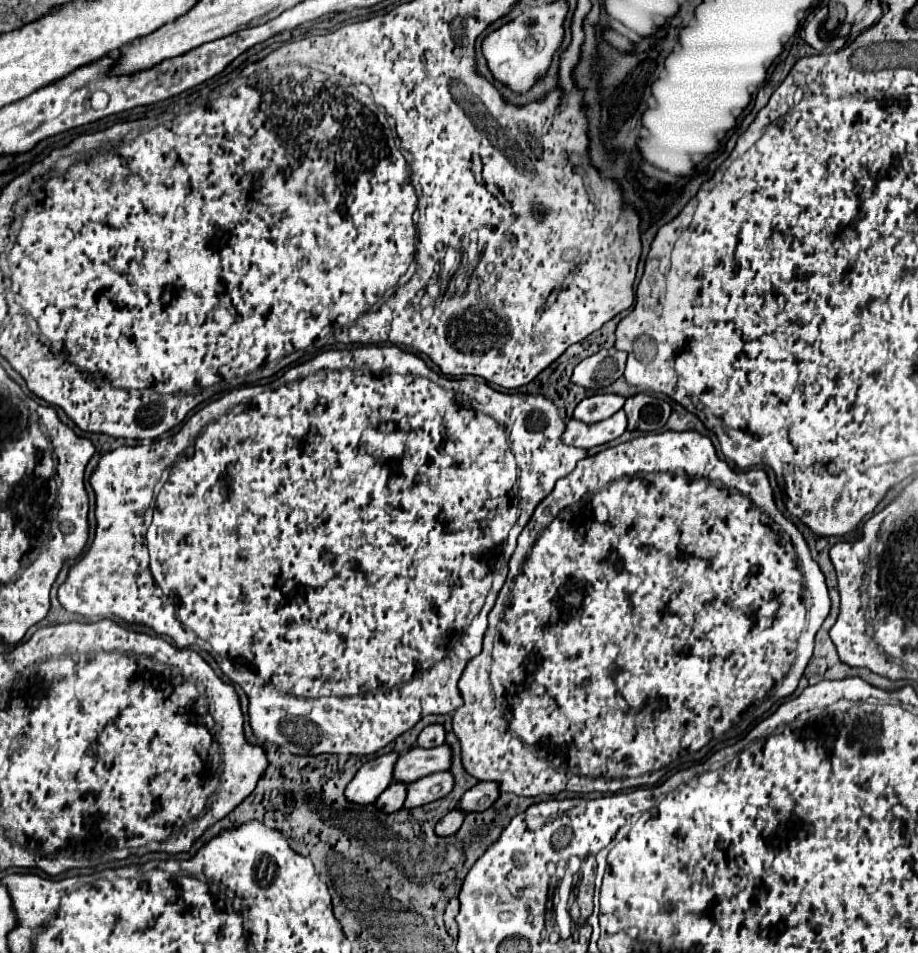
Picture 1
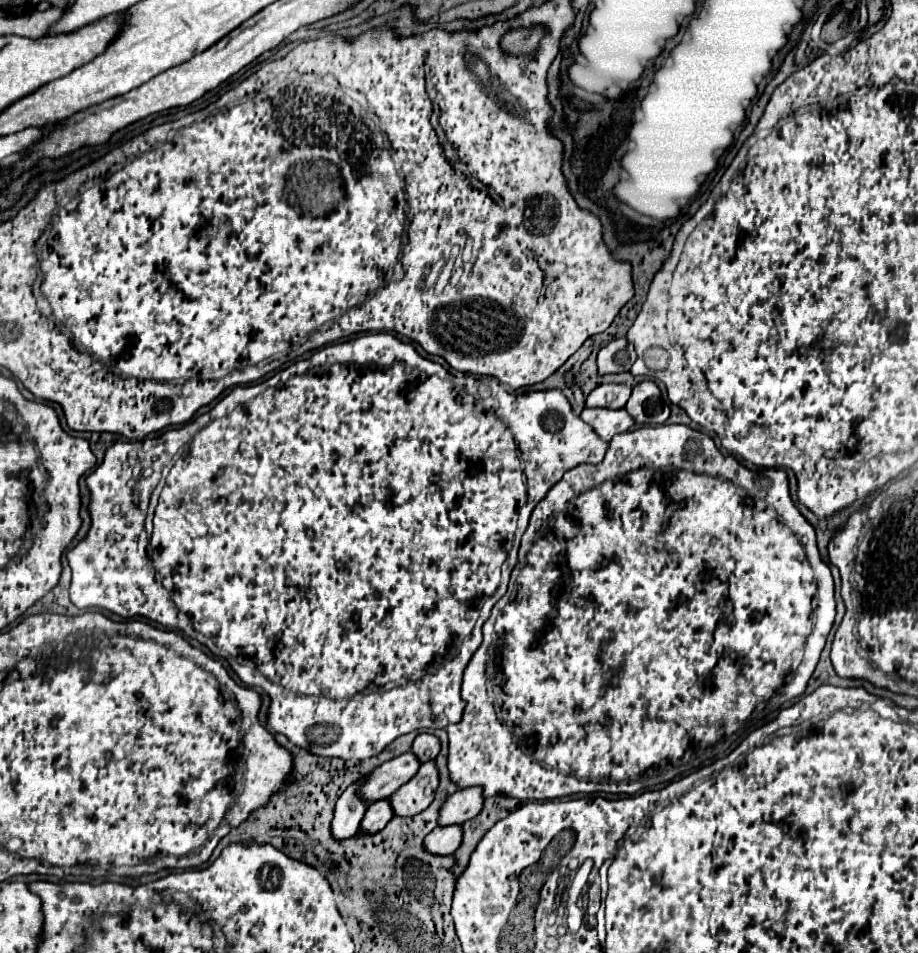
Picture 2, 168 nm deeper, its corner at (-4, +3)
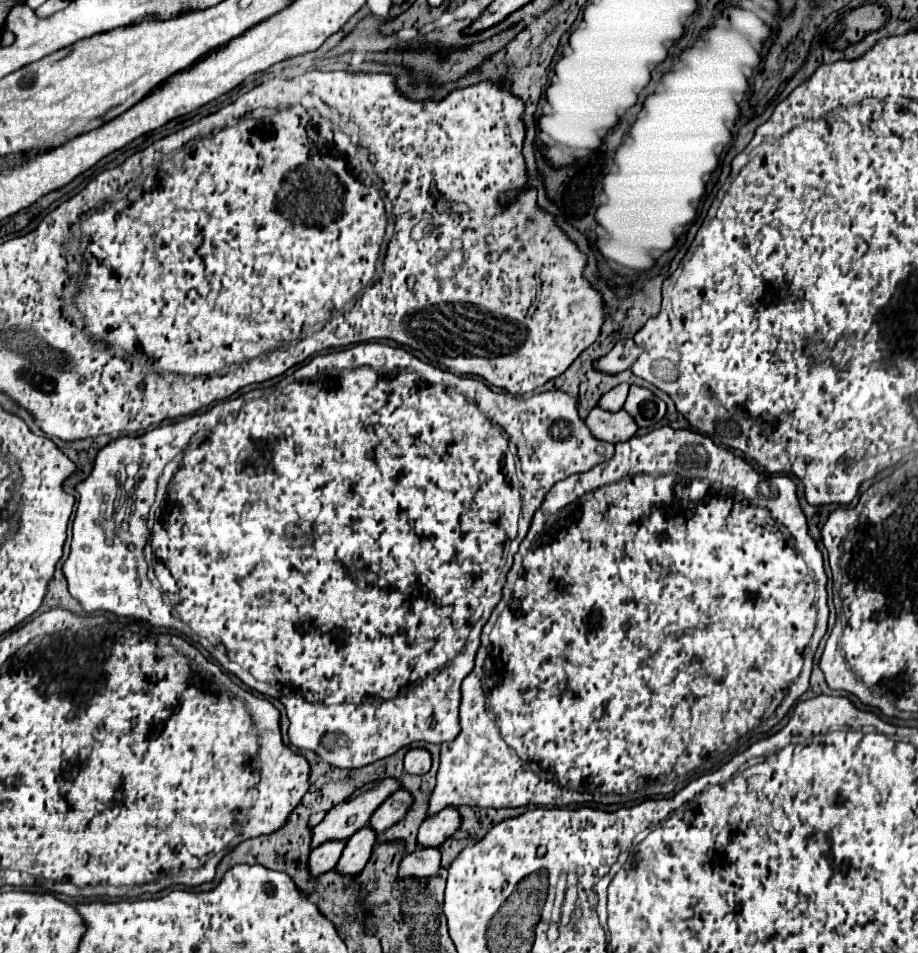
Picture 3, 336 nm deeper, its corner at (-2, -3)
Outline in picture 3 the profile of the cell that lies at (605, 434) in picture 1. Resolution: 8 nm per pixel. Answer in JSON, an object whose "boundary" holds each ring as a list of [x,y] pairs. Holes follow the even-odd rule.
{"boundary":[[[594,408],[588,418],[586,418],[586,426],[590,428],[590,432],[604,442],[624,442],[628,438],[632,438],[638,430],[634,418],[626,412],[626,410],[618,410],[618,412],[608,412],[602,408]]]}

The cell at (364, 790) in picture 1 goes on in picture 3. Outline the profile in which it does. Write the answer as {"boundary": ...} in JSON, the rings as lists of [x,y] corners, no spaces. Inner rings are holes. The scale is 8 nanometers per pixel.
{"boundary":[[[344,840],[324,842],[322,846],[318,846],[318,848],[314,848],[314,850],[310,852],[308,872],[310,872],[310,878],[312,878],[312,880],[316,880],[318,876],[330,872],[330,870],[336,866],[336,862],[338,862],[338,858],[340,858],[340,854],[342,854],[342,850],[344,850],[344,844],[346,844]]]}

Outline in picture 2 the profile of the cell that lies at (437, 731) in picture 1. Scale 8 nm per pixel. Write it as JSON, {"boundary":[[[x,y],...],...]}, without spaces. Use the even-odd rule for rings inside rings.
{"boundary":[[[420,734],[412,744],[412,752],[418,756],[420,762],[434,760],[440,754],[440,740],[434,734]]]}

